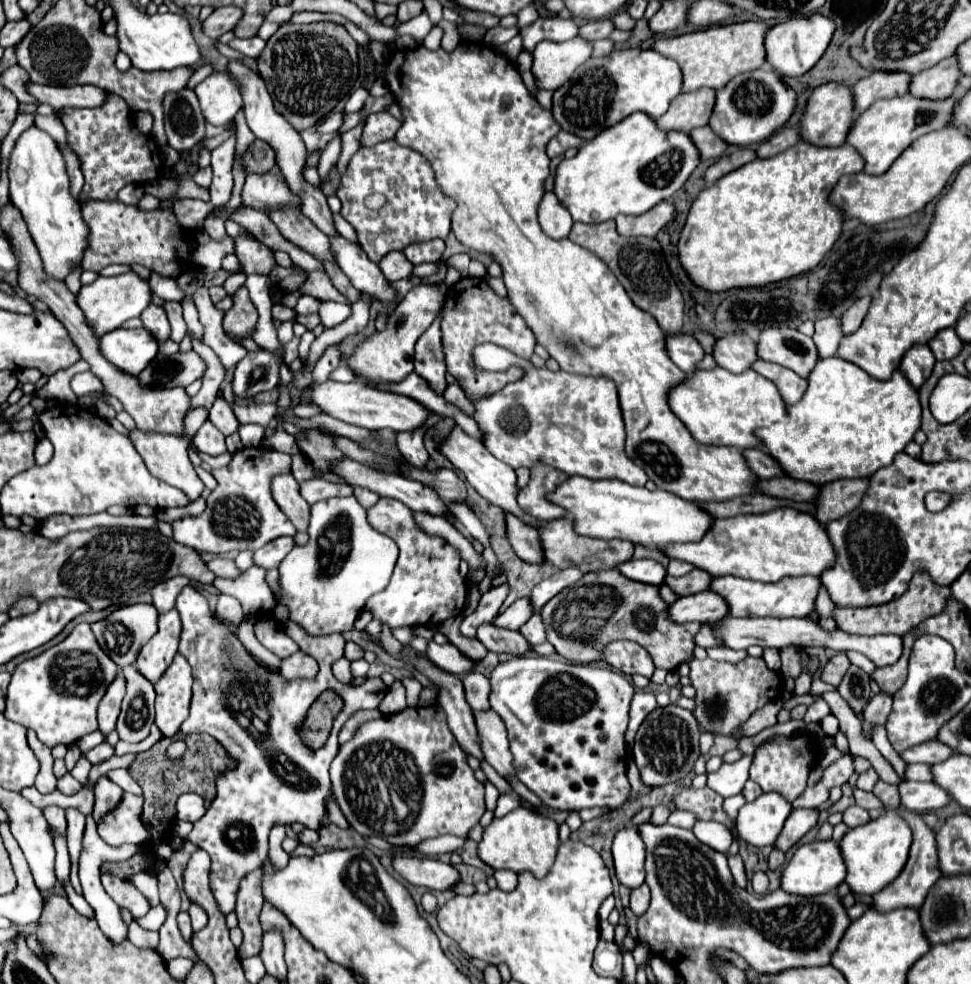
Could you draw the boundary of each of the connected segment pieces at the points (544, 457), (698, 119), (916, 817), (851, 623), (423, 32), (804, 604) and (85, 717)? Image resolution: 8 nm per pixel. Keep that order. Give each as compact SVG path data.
M496 344L476 346L472 350L472 362L480 372L508 370L514 364L526 370L526 376L520 382L506 384L500 392L486 396L484 400L472 400L474 412L470 414L470 418L474 418L474 422L478 424L484 446L498 460L506 462L514 470L520 466L532 468L536 462L544 462L564 474L578 474L588 478L618 478L618 480L626 480L632 486L646 484L648 480L646 472L640 466L636 466L624 452L626 432L624 432L622 412L618 406L616 384L612 384L612 380L608 380L606 376L598 378L598 376L570 374L564 370L550 372L548 368L536 368L530 360L520 360L520 356L512 356L512 352Z
M700 88L696 92L682 92L672 100L668 112L660 116L656 124L664 132L670 132L670 130L690 132L696 126L706 126L712 116L714 100L716 100L716 90L712 88Z
M898 808L898 814L908 820L908 824L912 826L914 830L914 842L912 842L912 848L910 848L910 858L908 858L908 864L906 868L902 870L902 874L892 882L888 884L884 890L880 890L876 896L874 896L874 904L876 910L880 912L890 912L890 910L896 910L896 908L920 908L928 890L942 878L942 870L938 866L938 846L936 846L936 832L932 828L926 826L926 822L922 820L920 814L914 814L914 812L908 812L904 808Z
M918 570L918 572L914 572L904 596L898 596L892 602L868 606L868 608L834 608L832 616L836 620L836 626L848 634L856 634L856 636L876 636L876 634L904 636L912 628L916 628L920 622L924 622L928 616L940 614L944 610L944 604L946 604L950 594L952 592L948 586L934 584L926 572Z
M424 10L420 16L413 18L404 24L400 24L397 28L397 32L400 35L410 34L416 40L417 47L419 47L423 44L424 38L432 27L428 14L426 14L426 11Z
M712 576L708 590L722 596L728 604L728 614L732 616L772 616L772 618L804 618L816 608L816 594L820 588L820 578L816 576L786 576L776 584L764 584L754 580L744 580L736 576Z
M78 624L66 640L62 640L54 648L42 652L40 656L24 660L16 666L10 686L8 686L8 694L6 694L4 716L16 724L32 728L38 734L40 742L46 744L48 748L54 748L58 744L70 746L70 744L78 742L82 736L98 730L96 708L98 708L98 702L102 700L108 684L114 680L116 674L118 674L118 666L112 664L112 660L98 646L98 642L90 630L90 624Z

